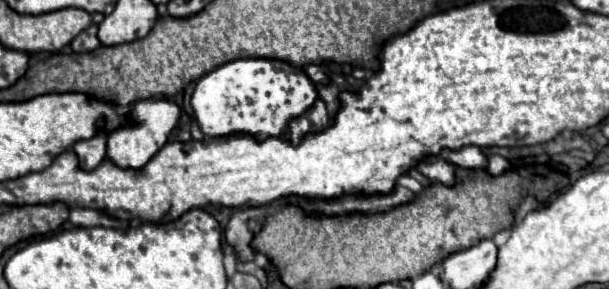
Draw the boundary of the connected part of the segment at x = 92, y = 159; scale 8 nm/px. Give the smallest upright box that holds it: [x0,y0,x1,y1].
[73,133,107,171]

